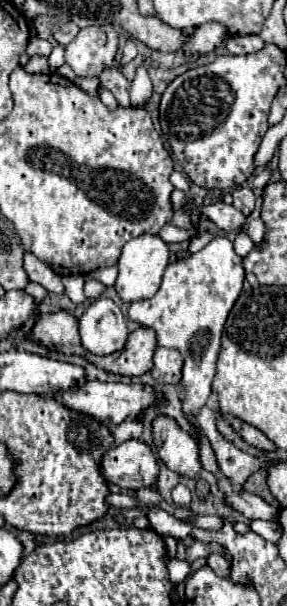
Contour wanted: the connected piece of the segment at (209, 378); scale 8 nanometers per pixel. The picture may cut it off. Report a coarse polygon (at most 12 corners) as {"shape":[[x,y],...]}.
{"shape":[[215,236],[177,258],[129,320],[181,352],[181,408],[211,394],[245,270]]}

